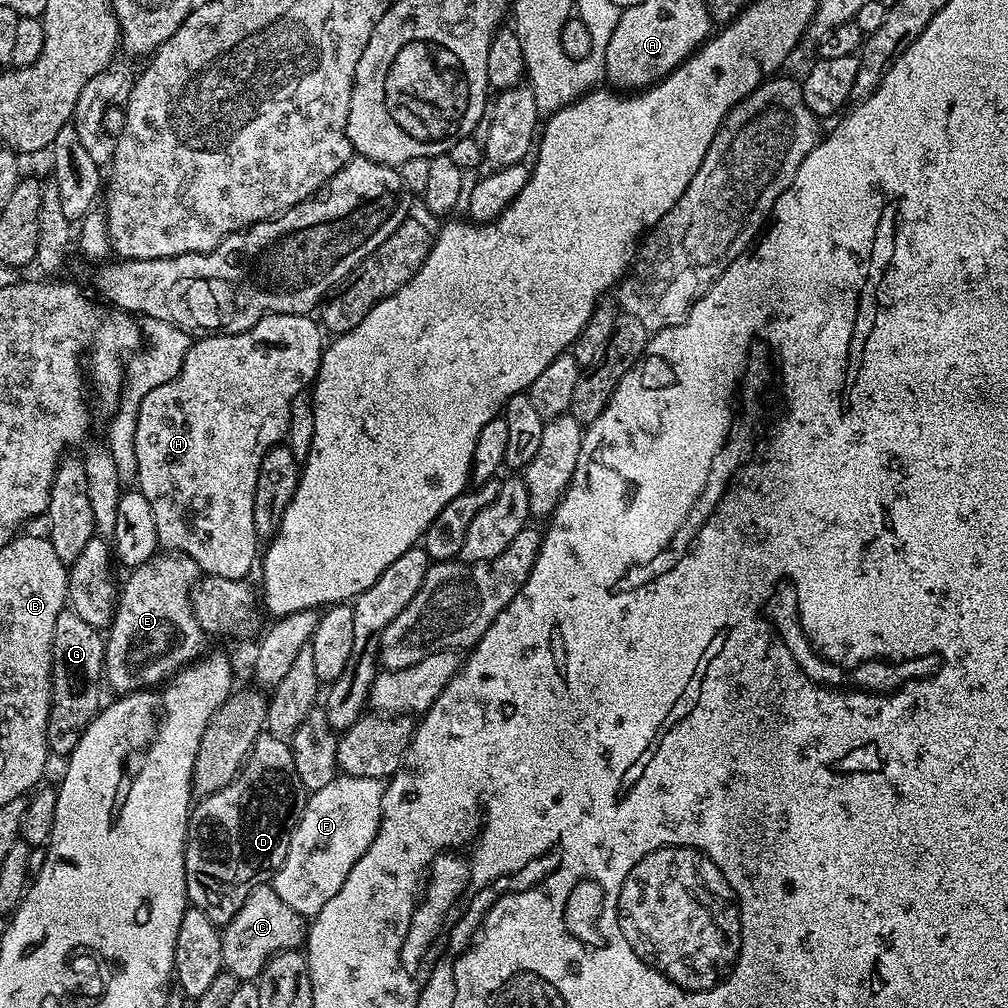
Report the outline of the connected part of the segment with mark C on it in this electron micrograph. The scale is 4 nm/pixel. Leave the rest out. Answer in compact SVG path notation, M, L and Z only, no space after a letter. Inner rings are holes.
M271 883L258 885L246 898L246 902L229 924L223 925L220 941L222 942L222 958L227 971L233 972L241 982L259 981L268 959L280 952L291 952L299 949L306 940L305 917L291 909L275 892Z

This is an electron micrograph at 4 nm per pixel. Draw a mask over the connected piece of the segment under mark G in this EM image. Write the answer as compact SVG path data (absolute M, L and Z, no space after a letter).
M65 610L58 614L58 622L54 622L54 638L52 639L52 705L48 719L48 750L53 757L67 758L71 756L72 751L78 746L82 734L88 729L90 722L102 707L100 684L102 688L105 643L105 637L98 629L90 626L90 622L78 618L76 612Z

